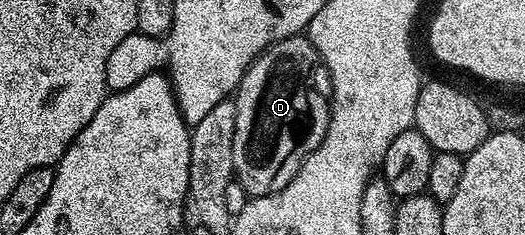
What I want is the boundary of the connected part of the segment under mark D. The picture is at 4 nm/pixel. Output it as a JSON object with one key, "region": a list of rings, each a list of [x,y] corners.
{"region":[[[293,34],[291,38],[274,42],[266,51],[259,54],[257,60],[246,69],[246,75],[240,80],[237,91],[232,98],[235,106],[235,136],[232,140],[232,156],[234,157],[234,178],[244,187],[250,198],[259,198],[265,194],[280,192],[280,188],[284,188],[284,184],[288,184],[288,180],[292,180],[292,176],[296,176],[303,160],[324,140],[326,129],[330,123],[330,103],[327,95],[323,91],[321,94],[317,84],[314,83],[314,65],[317,67],[319,62],[318,53],[313,44],[310,43],[309,37]]]}

